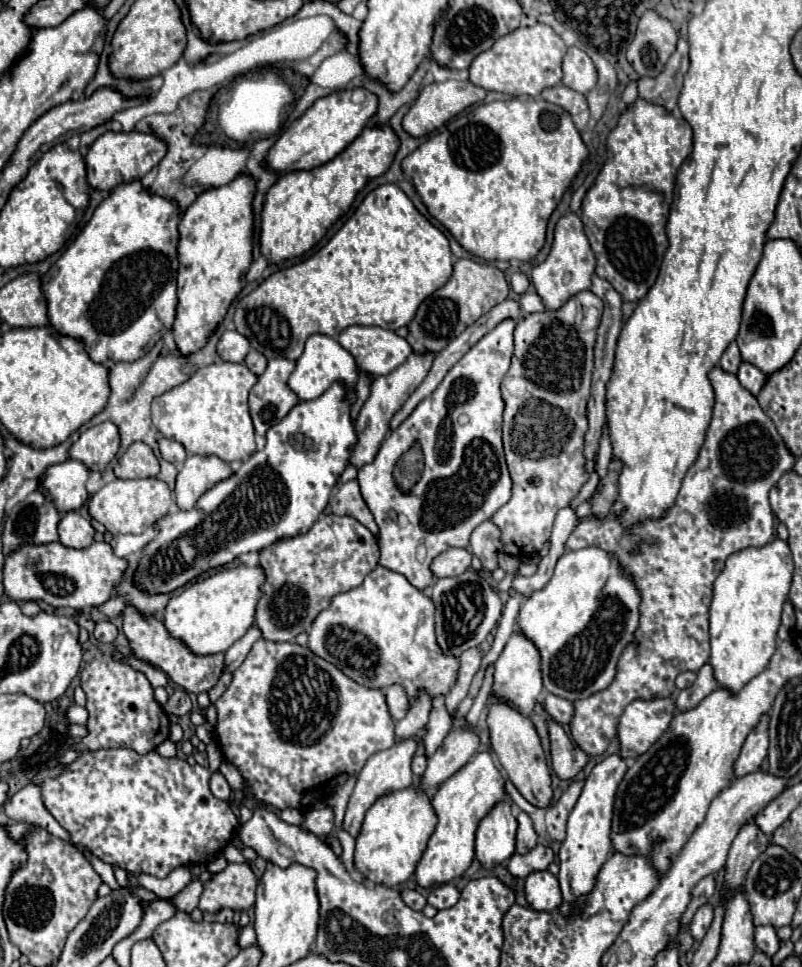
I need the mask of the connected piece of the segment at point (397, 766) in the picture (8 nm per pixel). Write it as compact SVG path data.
M405 738L405 740L395 742L391 748L373 754L373 756L367 760L365 768L361 770L361 774L359 774L359 778L357 778L355 790L353 790L351 798L349 798L347 812L345 812L345 822L343 822L343 828L345 828L353 838L359 836L359 830L361 830L365 812L371 808L371 804L373 804L379 796L383 796L383 794L387 794L387 792L391 792L391 790L409 788L409 786L413 784L411 760L413 760L415 750L417 750L417 740L415 740L415 738Z

